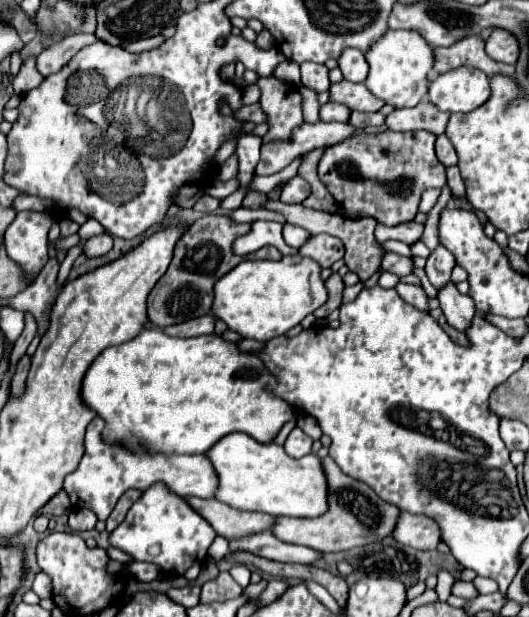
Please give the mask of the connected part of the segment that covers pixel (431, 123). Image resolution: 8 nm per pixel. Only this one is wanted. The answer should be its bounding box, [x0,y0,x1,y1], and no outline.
[385,99,449,135]

